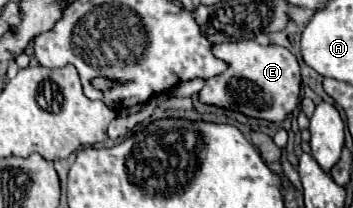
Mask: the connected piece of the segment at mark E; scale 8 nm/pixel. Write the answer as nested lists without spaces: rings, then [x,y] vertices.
[[[243,40],[215,46],[215,56],[229,62],[229,68],[223,74],[205,80],[205,86],[199,92],[201,102],[223,108],[237,108],[247,116],[265,118],[271,122],[281,122],[289,112],[297,108],[301,72],[297,58],[287,48],[273,44],[259,46],[253,40]]]

